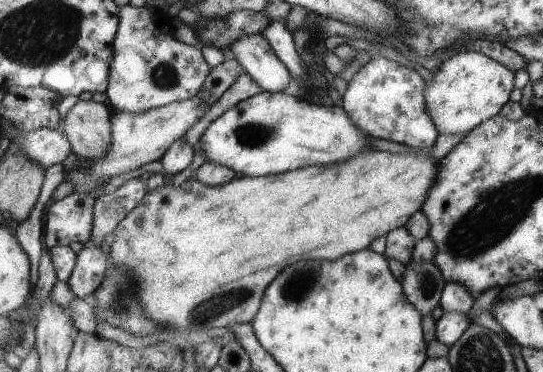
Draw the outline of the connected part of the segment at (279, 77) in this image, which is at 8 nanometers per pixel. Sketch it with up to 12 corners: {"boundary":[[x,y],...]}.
{"boundary":[[262,34],[230,46],[264,91],[285,92],[290,69]]}

